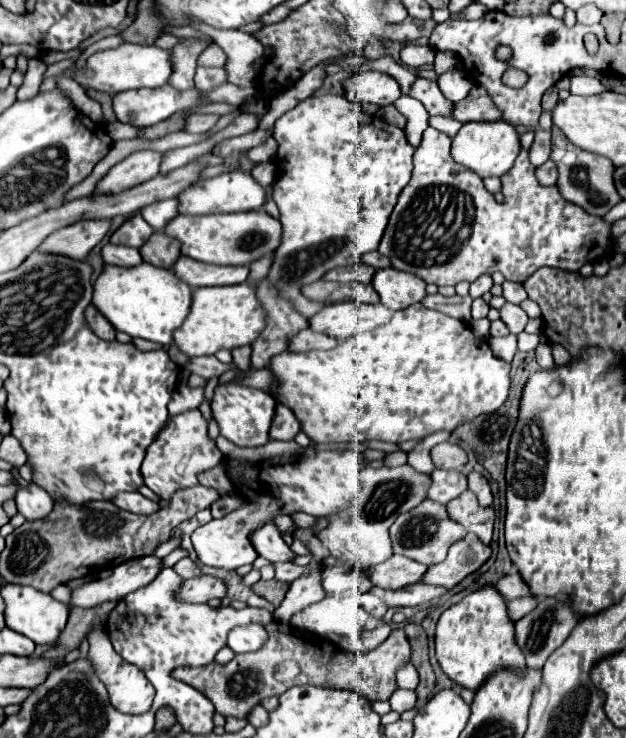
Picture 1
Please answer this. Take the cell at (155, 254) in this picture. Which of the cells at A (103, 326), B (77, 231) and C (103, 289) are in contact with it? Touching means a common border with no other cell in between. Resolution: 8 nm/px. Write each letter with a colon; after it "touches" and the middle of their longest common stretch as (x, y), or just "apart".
A: apart
B: apart
C: touches (156, 265)

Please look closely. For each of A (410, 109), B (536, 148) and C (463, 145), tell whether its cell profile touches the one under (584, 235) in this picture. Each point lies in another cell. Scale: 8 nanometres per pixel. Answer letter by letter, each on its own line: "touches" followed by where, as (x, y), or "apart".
A: touches (421, 136)
B: touches (529, 160)
C: touches (461, 163)

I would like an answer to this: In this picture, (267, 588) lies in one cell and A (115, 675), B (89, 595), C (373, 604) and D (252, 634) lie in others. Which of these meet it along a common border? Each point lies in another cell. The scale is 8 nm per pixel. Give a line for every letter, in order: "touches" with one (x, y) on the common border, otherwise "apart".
A: apart
B: apart
C: apart
D: apart

